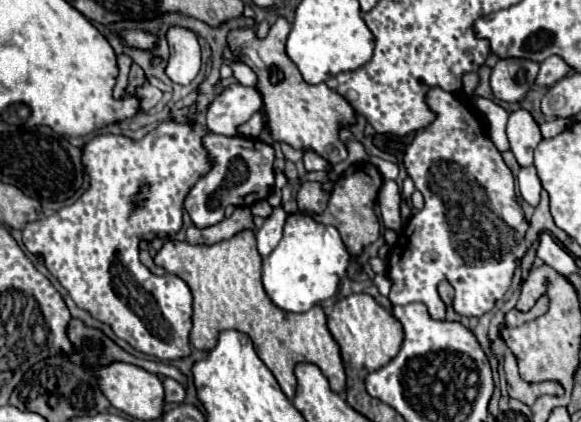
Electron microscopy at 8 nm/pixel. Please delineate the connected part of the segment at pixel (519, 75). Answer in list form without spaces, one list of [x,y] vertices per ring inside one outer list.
[[[501,59],[491,71],[491,89],[499,101],[521,103],[535,85],[539,65],[527,59]]]

